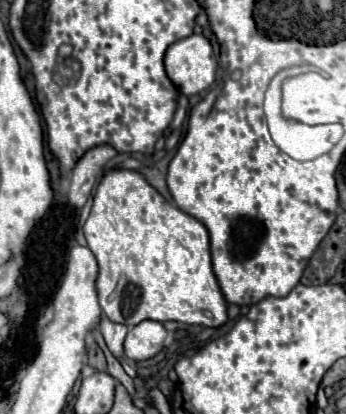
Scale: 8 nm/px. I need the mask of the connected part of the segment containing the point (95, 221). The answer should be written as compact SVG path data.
M112 170L108 172L100 186L96 188L96 194L94 194L94 204L92 204L92 212L90 212L90 218L86 220L84 224L84 234L86 234L86 242L88 242L88 248L94 252L96 260L98 260L98 266L100 266L100 274L98 274L98 298L100 298L100 306L104 308L104 314L112 320L112 322L118 322L118 324L126 324L126 326L136 326L144 320L156 320L156 322L168 322L168 320L176 320L180 324L186 324L186 326L206 326L206 328L220 328L222 324L226 324L228 320L228 304L222 296L222 290L218 286L218 280L214 276L214 270L212 270L212 258L210 258L210 236L208 236L208 230L206 226L188 216L186 212L182 212L180 208L172 206L170 202L166 202L138 172L130 172L130 170Z

